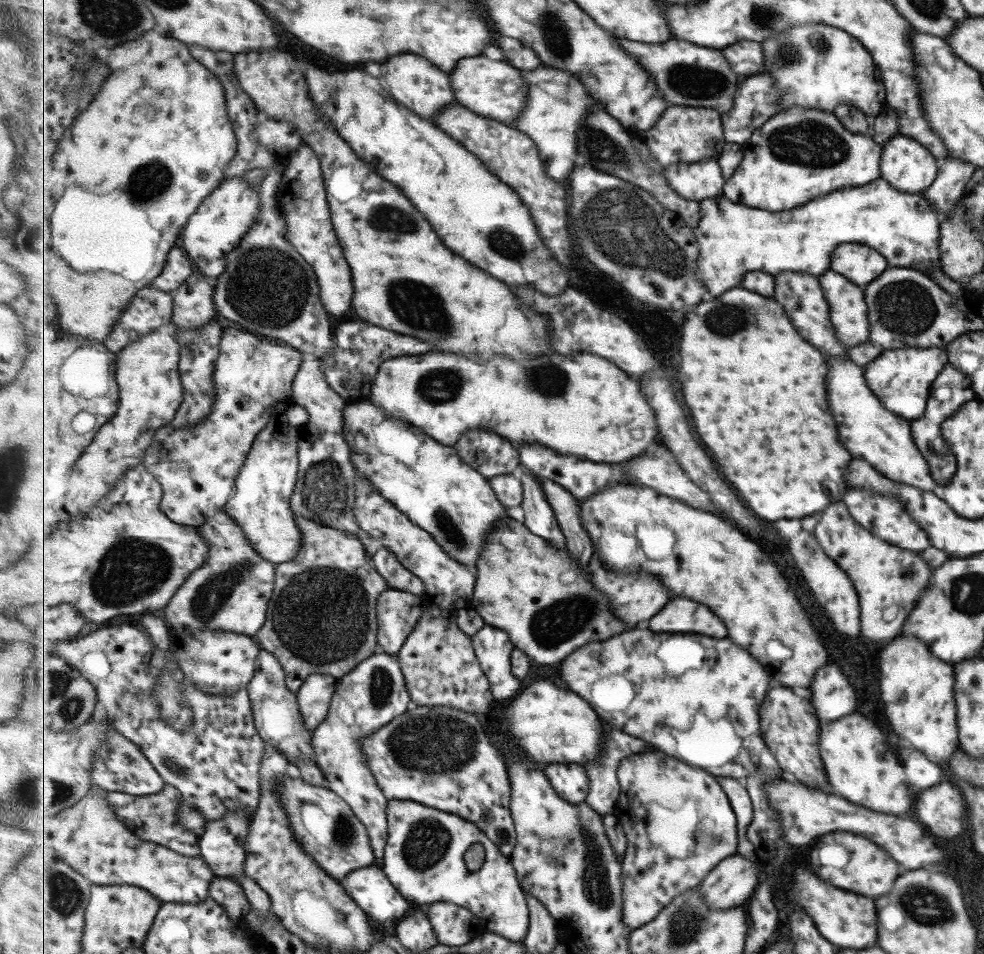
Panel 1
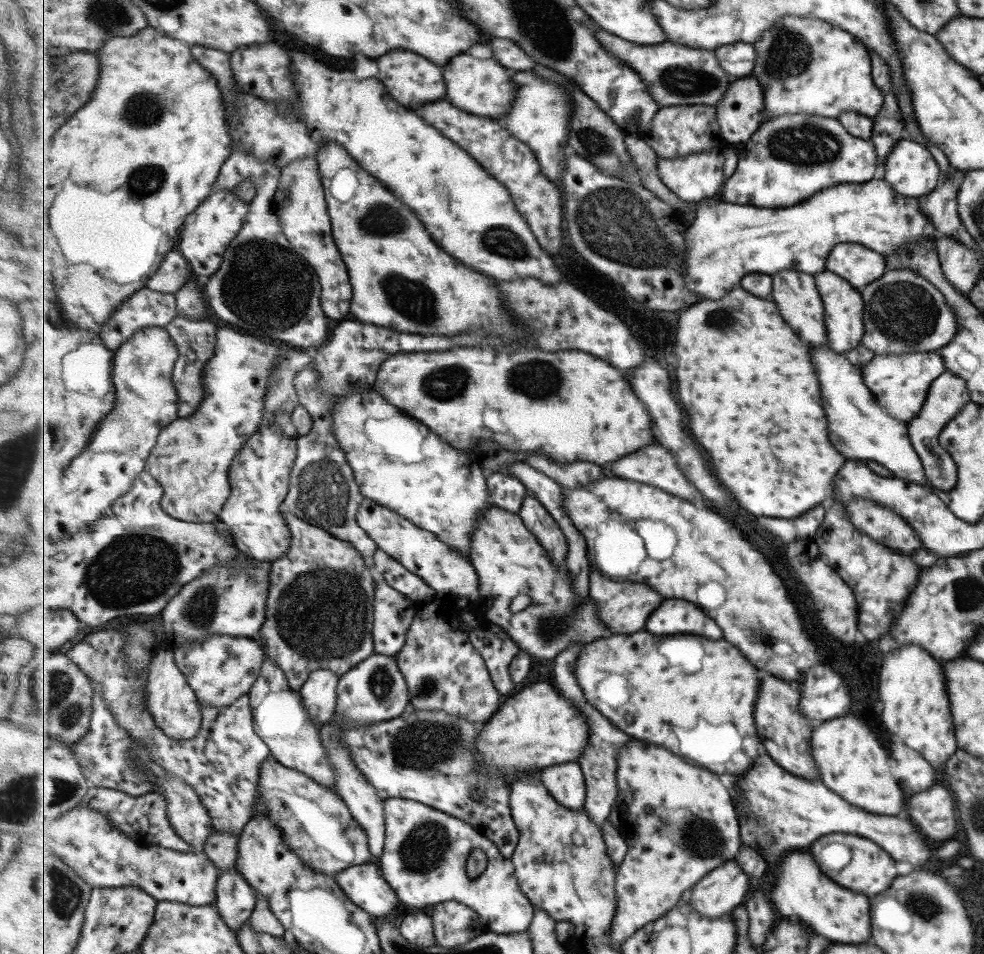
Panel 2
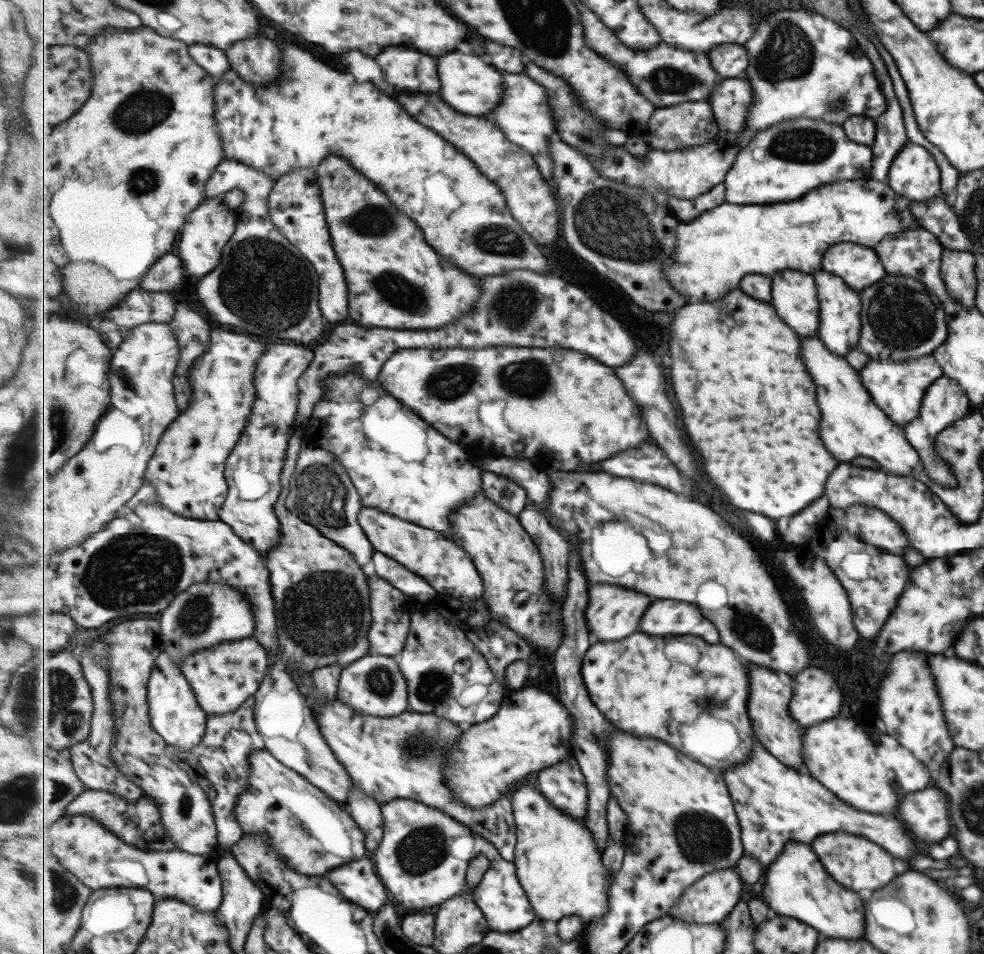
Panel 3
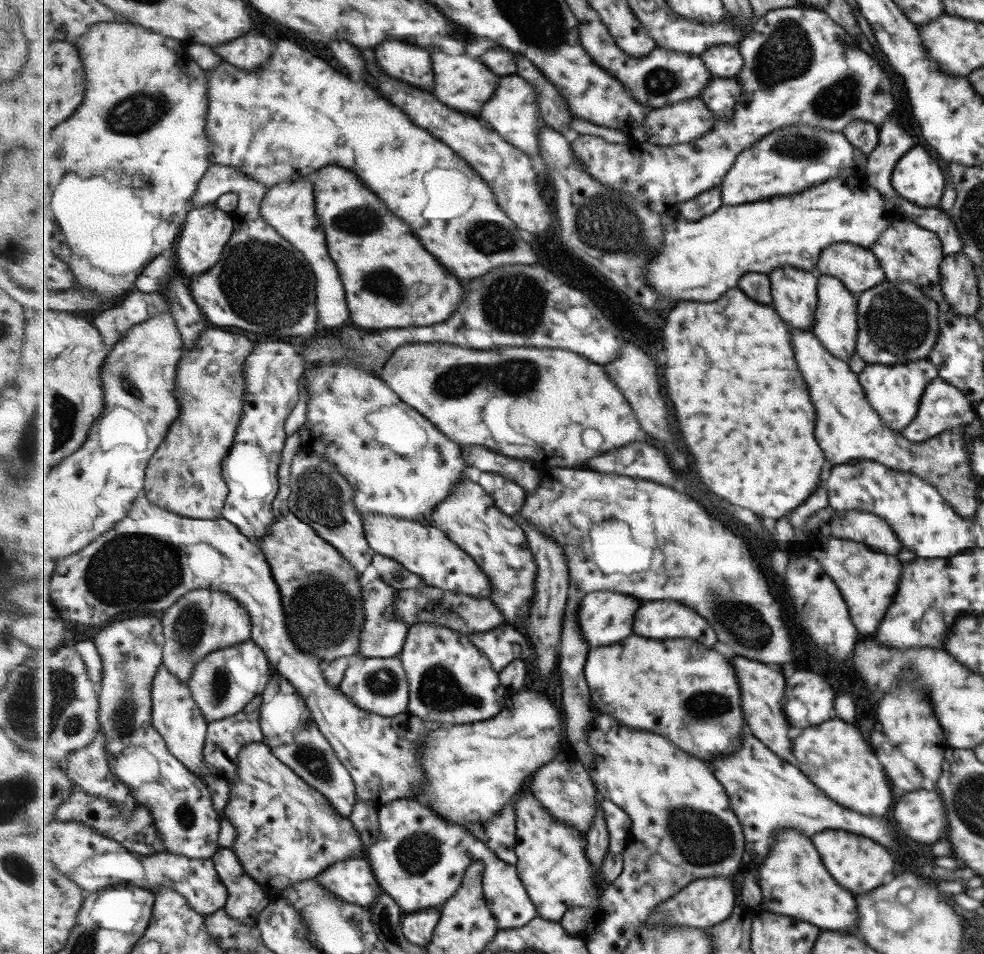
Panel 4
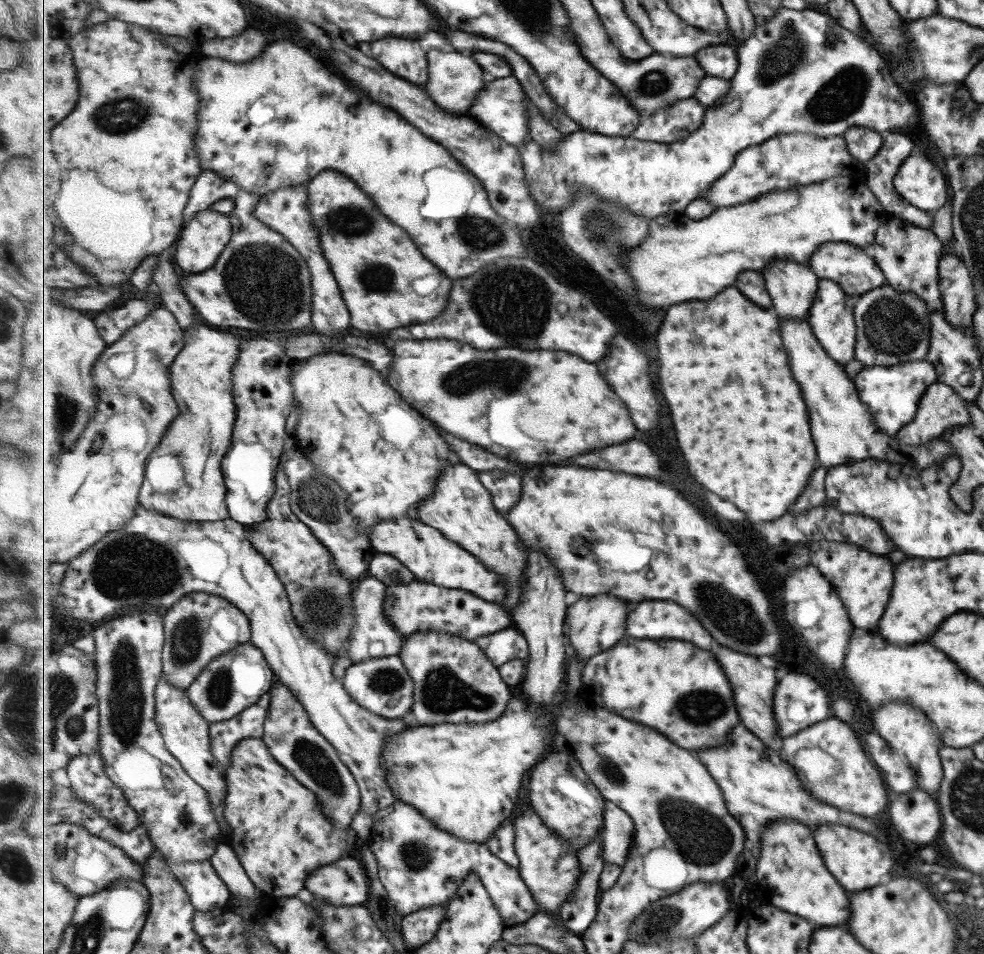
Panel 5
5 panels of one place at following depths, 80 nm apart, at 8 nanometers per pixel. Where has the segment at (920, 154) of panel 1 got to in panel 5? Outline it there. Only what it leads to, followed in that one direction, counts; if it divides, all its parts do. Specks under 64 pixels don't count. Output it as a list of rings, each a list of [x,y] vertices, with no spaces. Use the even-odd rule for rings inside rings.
[[[917,149],[903,160],[891,177],[901,198],[919,210],[933,213],[949,200],[946,177]]]

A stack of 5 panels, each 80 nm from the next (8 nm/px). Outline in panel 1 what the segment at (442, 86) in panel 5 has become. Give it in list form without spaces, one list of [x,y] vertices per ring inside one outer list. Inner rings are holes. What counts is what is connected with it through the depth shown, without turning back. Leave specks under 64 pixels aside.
[[[485,56],[465,58],[465,62],[457,64],[457,70],[451,74],[451,82],[459,104],[469,106],[469,110],[493,120],[513,125],[529,106],[527,104],[529,84],[523,80],[523,70],[507,62],[491,60]]]

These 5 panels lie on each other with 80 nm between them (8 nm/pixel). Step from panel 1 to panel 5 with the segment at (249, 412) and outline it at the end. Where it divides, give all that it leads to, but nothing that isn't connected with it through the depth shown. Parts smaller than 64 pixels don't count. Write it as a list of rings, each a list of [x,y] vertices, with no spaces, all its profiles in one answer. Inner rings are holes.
[[[194,326],[186,330],[184,349],[172,364],[172,393],[176,397],[180,416],[169,425],[160,446],[153,451],[152,458],[167,462],[167,456],[175,456],[179,462],[167,464],[149,464],[146,469],[146,480],[141,488],[140,504],[157,511],[169,518],[192,522],[218,522],[230,518],[228,510],[228,488],[224,478],[223,462],[232,449],[233,433],[237,420],[237,403],[232,370],[241,352],[242,342],[219,330],[211,330],[207,326]]]

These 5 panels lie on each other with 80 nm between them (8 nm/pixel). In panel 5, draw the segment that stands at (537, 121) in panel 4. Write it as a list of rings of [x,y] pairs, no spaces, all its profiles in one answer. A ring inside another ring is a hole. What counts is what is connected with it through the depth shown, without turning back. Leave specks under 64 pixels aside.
[[[514,74],[501,78],[501,80],[493,80],[489,82],[489,86],[485,86],[485,90],[476,98],[476,104],[469,110],[468,114],[472,115],[477,121],[485,127],[489,127],[497,134],[501,135],[509,144],[516,147],[527,145],[532,141],[531,135],[531,114],[529,114],[530,106],[533,105],[529,100],[527,92],[524,91],[523,85]]]

